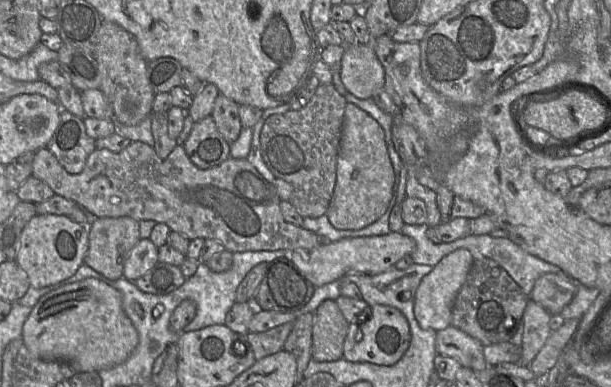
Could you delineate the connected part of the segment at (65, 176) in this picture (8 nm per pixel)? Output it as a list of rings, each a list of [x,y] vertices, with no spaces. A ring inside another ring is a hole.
[[[132,141],[124,150],[112,152],[95,149],[78,174],[68,173],[45,147],[34,153],[32,176],[46,183],[55,194],[73,201],[97,218],[130,217],[137,221],[163,223],[190,241],[198,238],[221,242],[231,253],[312,249],[324,240],[316,233],[284,220],[281,199],[274,185],[266,180],[247,159],[230,158],[209,169],[200,169],[189,159],[183,145],[177,145],[167,158],[161,159],[153,146]]]

